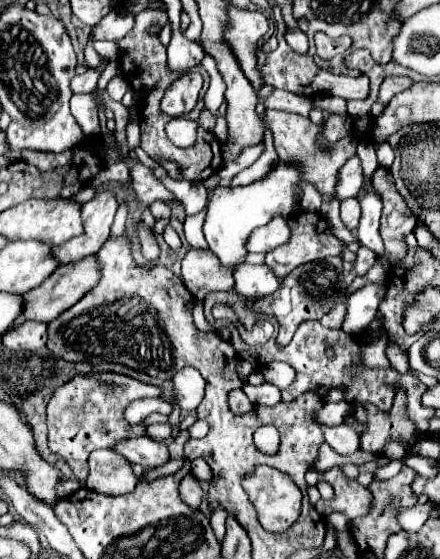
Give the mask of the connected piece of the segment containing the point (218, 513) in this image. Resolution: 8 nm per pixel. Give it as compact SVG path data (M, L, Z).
M221 507L213 509L213 513L211 513L211 527L213 527L219 541L223 539L223 533L225 533L225 517L227 517L227 513Z

